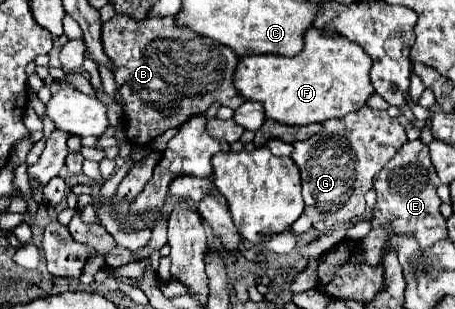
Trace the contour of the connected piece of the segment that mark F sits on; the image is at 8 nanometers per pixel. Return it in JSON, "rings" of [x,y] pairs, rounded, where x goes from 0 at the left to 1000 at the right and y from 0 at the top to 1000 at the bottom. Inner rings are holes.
{"rings":[[[684,91],[670,110],[670,155],[644,188],[609,175],[530,188],[521,214],[521,291],[538,324],[574,330],[587,382],[635,408],[670,408],[723,382],[754,382],[802,343],[824,298],[811,259],[815,207],[815,181],[789,142]]]}

